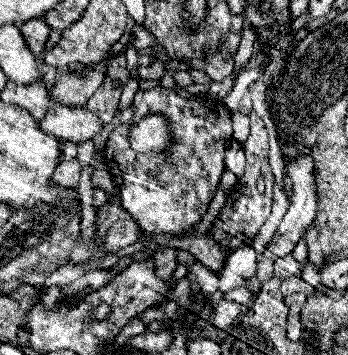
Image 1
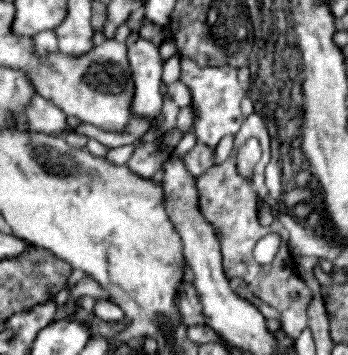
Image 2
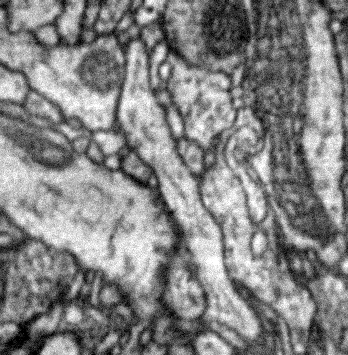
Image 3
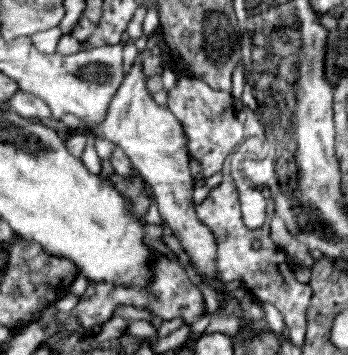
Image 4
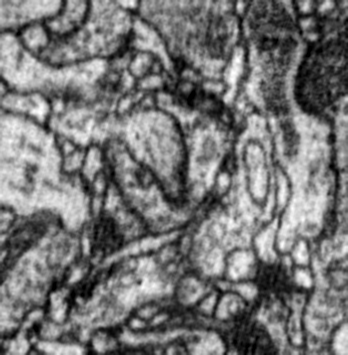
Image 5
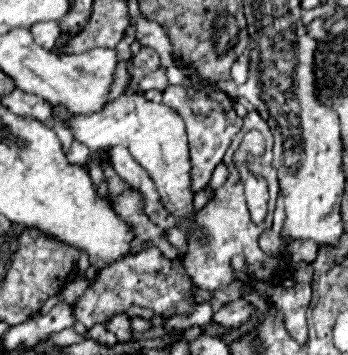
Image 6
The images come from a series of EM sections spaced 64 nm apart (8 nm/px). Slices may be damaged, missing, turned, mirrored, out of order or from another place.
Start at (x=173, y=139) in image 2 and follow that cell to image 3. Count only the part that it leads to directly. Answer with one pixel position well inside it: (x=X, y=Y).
(x=138, y=170)

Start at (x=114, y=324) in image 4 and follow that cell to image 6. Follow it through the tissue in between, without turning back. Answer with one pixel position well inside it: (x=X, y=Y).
(x=119, y=325)

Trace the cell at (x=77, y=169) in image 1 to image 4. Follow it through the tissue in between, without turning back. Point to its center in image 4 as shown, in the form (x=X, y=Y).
(x=76, y=145)

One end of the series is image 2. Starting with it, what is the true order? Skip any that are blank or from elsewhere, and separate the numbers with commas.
2, 3, 4, 6, 5, 1

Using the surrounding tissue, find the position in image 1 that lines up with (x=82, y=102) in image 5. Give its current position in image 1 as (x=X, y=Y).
(x=84, y=100)

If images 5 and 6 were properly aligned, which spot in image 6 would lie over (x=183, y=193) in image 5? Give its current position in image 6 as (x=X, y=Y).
(x=181, y=191)

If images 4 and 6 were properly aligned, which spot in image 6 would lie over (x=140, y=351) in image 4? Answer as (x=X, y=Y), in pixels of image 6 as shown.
(x=137, y=344)

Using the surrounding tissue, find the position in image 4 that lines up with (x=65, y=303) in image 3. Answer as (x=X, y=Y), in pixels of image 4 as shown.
(x=61, y=309)

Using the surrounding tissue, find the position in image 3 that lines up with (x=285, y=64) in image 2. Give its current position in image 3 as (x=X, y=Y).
(x=283, y=58)

